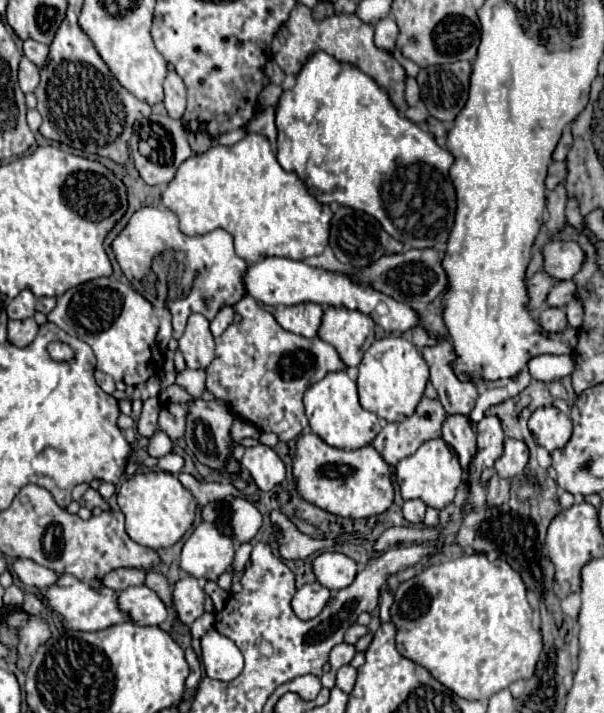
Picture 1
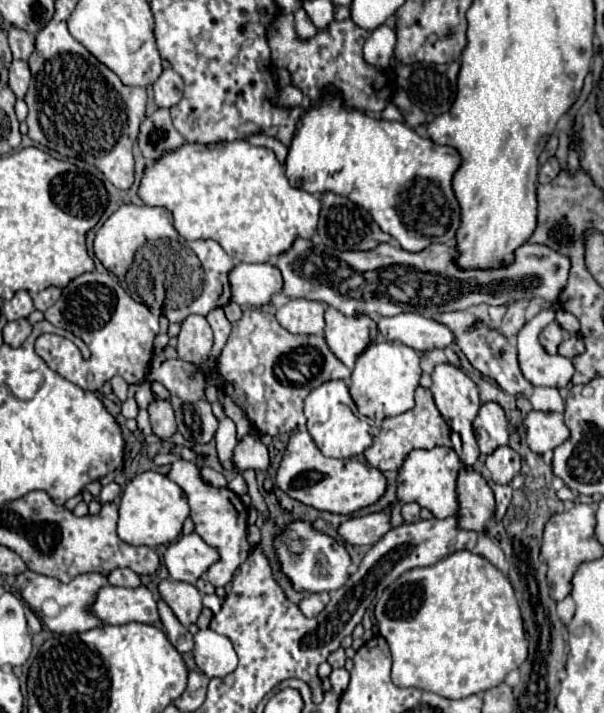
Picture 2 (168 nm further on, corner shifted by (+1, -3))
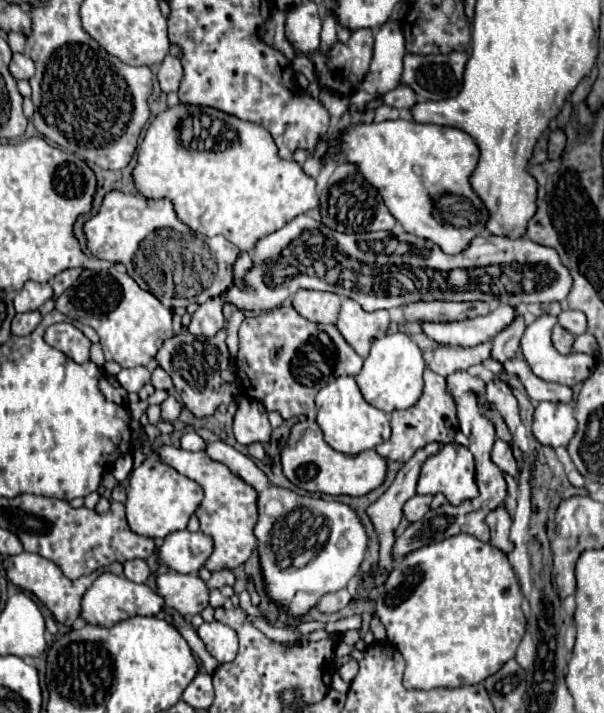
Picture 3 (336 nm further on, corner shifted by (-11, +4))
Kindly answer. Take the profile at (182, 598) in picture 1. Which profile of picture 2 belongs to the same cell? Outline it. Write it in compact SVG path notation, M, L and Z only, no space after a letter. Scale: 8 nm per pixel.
M162 581L160 583L160 595L168 603L168 607L174 611L178 621L182 625L196 623L200 611L202 611L202 595L192 583L184 581Z

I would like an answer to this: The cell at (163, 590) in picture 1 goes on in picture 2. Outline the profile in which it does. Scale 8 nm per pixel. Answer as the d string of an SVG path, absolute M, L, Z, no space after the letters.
M158 599L158 611L160 611L160 619L162 619L162 625L164 625L164 629L166 629L166 637L170 639L170 643L172 643L180 653L192 651L192 647L194 647L194 637L192 637L192 633L176 619L176 615L172 613L172 609L170 609L162 599Z

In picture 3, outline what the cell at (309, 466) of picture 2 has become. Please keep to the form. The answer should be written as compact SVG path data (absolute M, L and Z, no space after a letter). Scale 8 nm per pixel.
M302 418L292 426L288 444L282 450L282 470L284 476L294 486L308 492L324 492L332 496L340 496L340 494L364 496L384 482L386 460L378 456L374 450L366 450L356 456L346 456L342 452L336 452L324 442L318 424L308 418Z

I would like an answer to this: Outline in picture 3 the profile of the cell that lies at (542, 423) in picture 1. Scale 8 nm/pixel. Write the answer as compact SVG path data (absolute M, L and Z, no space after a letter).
M540 402L534 410L532 434L534 438L550 448L566 446L576 434L574 408L562 402Z

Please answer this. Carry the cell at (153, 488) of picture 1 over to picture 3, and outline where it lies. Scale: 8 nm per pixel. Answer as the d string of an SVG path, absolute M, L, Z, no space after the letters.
M156 452L148 454L146 460L132 470L126 498L126 518L132 532L148 538L164 538L176 530L184 530L190 516L202 502L202 488L188 476L176 472L164 464Z

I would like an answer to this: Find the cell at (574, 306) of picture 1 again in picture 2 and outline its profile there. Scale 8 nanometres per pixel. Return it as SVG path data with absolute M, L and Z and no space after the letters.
M558 309L558 311L556 311L556 321L558 321L558 325L560 325L562 329L566 329L570 335L578 335L580 323L578 323L578 319L576 319L572 313L568 313L568 311L564 311L564 309Z

